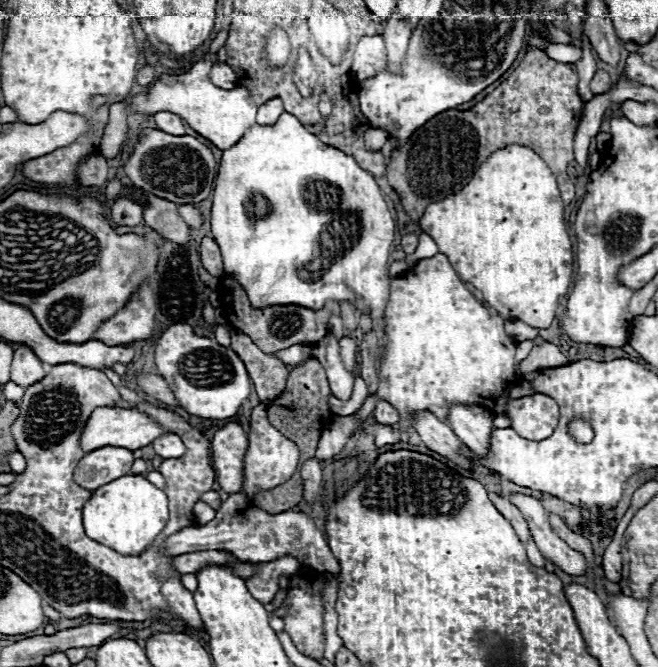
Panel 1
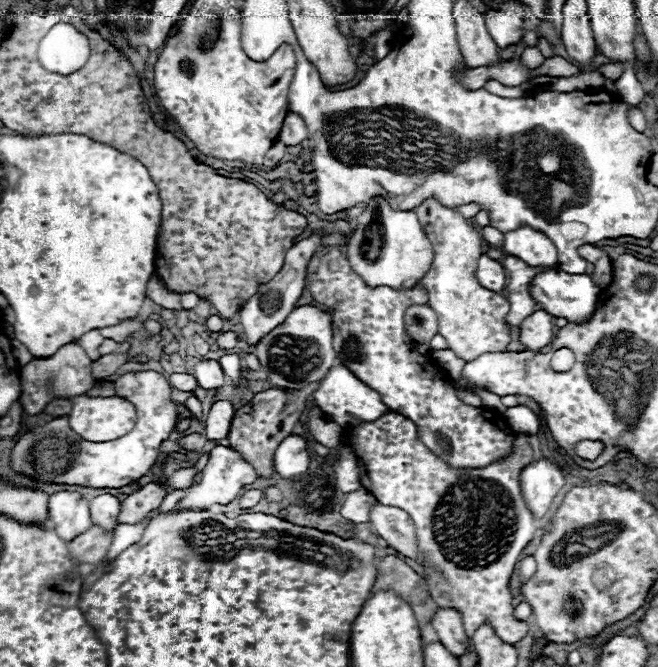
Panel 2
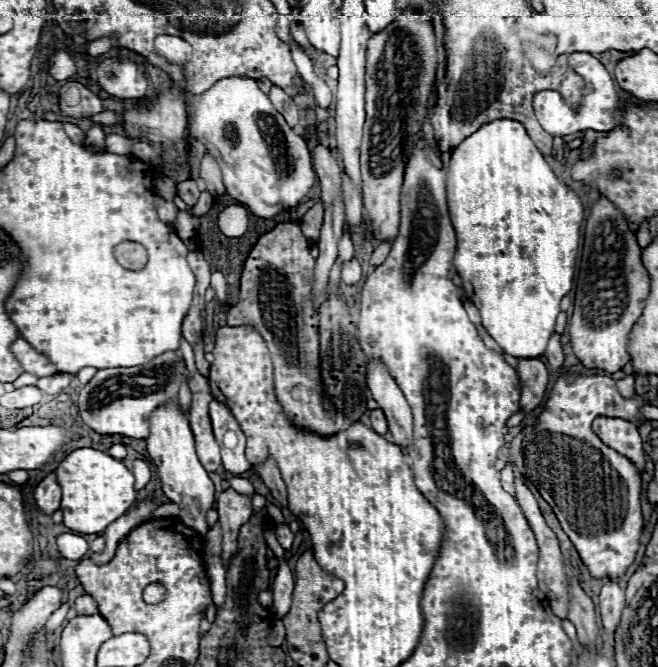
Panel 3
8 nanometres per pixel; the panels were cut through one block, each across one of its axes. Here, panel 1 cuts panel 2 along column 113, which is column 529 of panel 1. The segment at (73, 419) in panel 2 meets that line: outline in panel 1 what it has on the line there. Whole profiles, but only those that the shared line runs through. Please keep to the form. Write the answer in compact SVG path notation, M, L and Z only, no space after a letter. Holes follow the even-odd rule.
M436 254L432 258L422 258L416 262L416 266L400 276L396 276L392 280L392 286L390 286L390 298L388 298L388 304L386 304L386 312L384 312L384 318L386 318L386 342L384 342L384 352L382 352L382 358L380 358L380 384L378 384L378 390L376 390L376 396L380 400L386 400L390 402L392 406L396 406L396 410L400 412L400 420L412 420L414 414L418 412L432 412L438 420L442 422L448 422L448 412L452 408L452 404L466 404L466 406L480 406L488 412L492 412L494 416L500 416L500 414L506 414L512 422L512 428L526 440L544 440L548 438L556 424L558 424L558 404L552 400L549 396L544 394L534 394L532 396L522 397L515 400L509 398L510 386L514 386L514 350L516 350L516 340L512 336L506 334L504 330L504 318L502 316L496 316L492 318L478 302L476 298L468 292L466 284L458 278L458 274L454 272L454 268L450 266L448 258L444 254Z

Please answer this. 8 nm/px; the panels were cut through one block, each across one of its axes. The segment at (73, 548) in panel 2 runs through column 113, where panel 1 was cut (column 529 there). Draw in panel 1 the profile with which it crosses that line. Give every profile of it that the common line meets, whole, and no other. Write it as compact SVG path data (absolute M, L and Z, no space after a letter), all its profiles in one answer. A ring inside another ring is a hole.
M496 496L494 506L496 506L498 512L500 512L500 514L502 514L502 516L504 516L512 526L514 526L518 538L526 544L526 542L530 540L530 532L528 532L528 524L526 524L524 516L520 514L520 510L518 510L514 504L510 504L508 500L504 500L502 496Z

